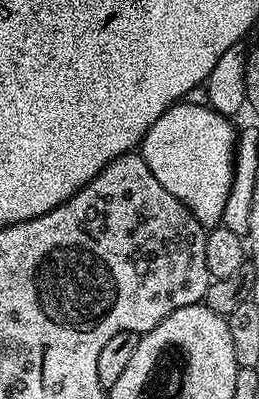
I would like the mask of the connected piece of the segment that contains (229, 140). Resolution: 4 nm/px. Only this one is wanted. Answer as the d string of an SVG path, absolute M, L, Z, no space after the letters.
M177 102L150 126L142 141L142 155L154 178L183 202L206 230L217 227L224 219L238 135L232 123L229 117L215 112L211 106Z

